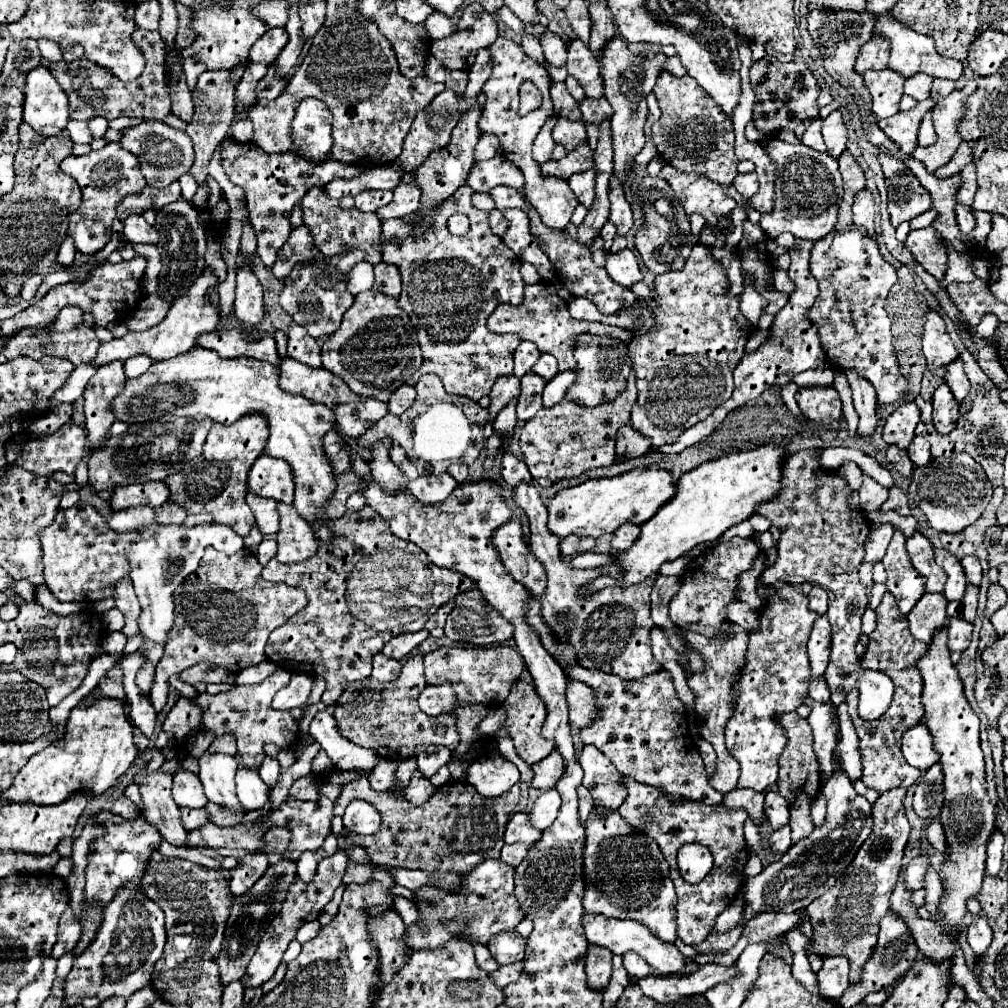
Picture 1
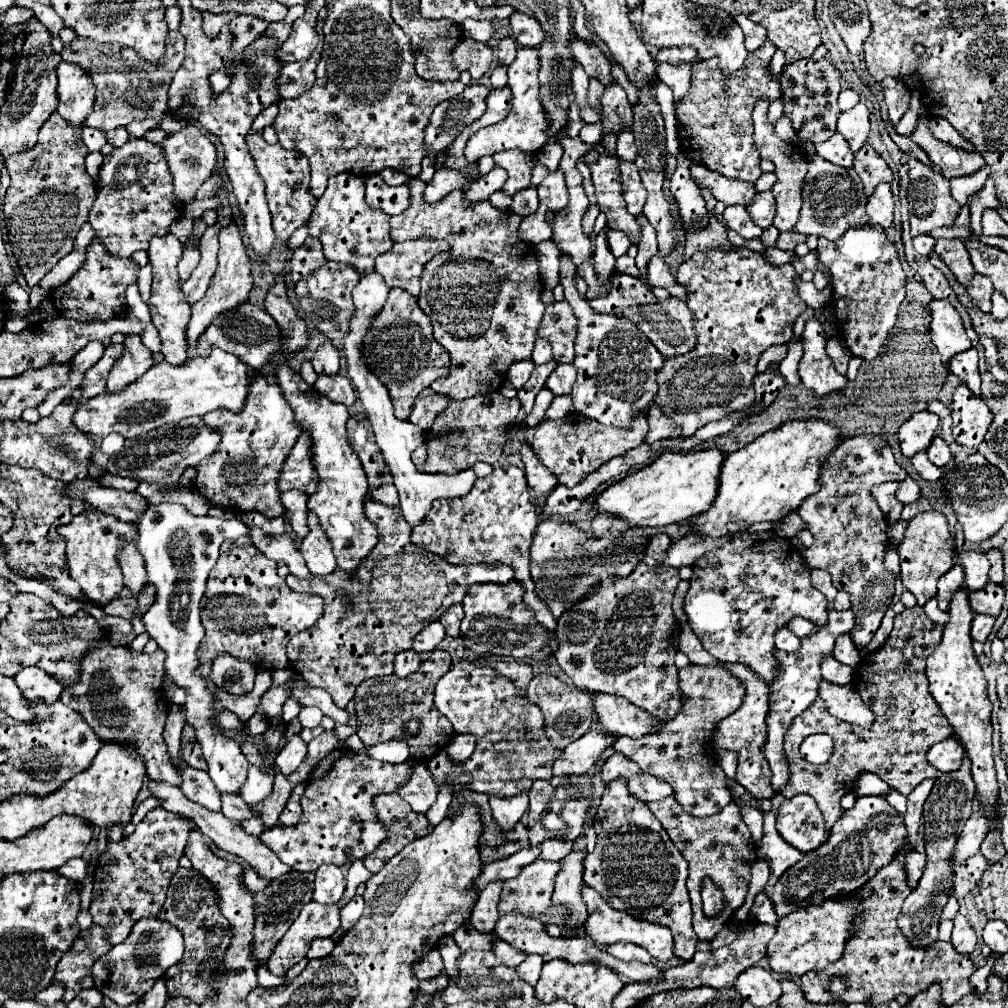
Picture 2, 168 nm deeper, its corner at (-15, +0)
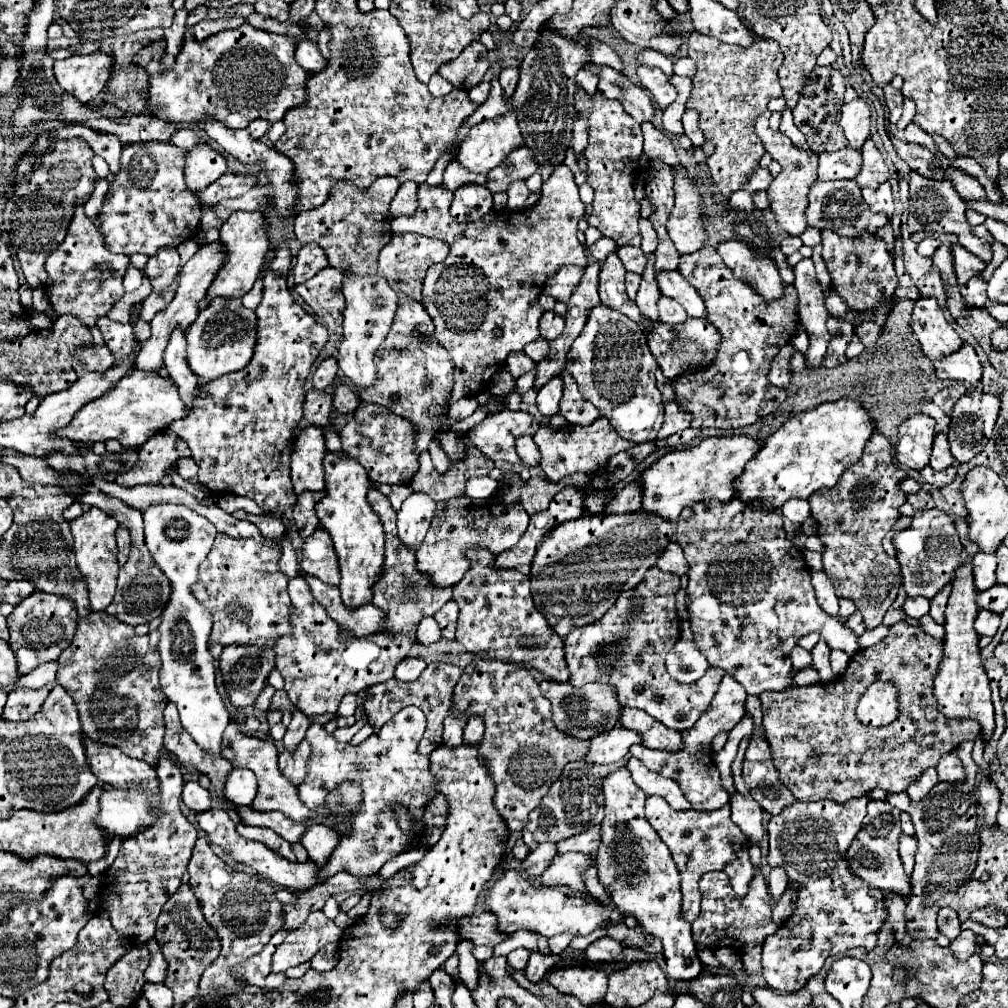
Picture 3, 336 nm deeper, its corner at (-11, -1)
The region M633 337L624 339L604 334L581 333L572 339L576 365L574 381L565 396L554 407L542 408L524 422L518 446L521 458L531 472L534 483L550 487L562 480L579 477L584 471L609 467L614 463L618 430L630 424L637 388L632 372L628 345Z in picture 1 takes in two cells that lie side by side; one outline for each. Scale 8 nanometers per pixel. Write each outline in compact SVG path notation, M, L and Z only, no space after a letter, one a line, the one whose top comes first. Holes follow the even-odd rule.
M587 332L576 334L571 346L576 361L576 365L572 369L575 376L573 384L566 389L565 400L574 401L574 404L588 409L617 400L617 396L628 388L628 377L632 372L632 357L629 354L628 345L632 341L633 337L624 339Z
M631 372L628 388L617 396L617 400L608 404L588 409L563 398L554 407L537 411L534 417L523 423L518 442L521 458L527 464L533 482L550 487L562 480L579 477L584 471L612 465L617 455L617 432L621 427L630 424L630 415L637 396L634 372Z

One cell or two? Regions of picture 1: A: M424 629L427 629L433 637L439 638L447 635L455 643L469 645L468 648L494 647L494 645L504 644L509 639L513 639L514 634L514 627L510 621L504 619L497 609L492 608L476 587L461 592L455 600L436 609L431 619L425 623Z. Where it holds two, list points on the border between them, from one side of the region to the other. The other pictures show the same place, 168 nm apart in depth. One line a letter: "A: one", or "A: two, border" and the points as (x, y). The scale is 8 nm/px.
A: two, border (455, 600), (445, 619), (444, 634)

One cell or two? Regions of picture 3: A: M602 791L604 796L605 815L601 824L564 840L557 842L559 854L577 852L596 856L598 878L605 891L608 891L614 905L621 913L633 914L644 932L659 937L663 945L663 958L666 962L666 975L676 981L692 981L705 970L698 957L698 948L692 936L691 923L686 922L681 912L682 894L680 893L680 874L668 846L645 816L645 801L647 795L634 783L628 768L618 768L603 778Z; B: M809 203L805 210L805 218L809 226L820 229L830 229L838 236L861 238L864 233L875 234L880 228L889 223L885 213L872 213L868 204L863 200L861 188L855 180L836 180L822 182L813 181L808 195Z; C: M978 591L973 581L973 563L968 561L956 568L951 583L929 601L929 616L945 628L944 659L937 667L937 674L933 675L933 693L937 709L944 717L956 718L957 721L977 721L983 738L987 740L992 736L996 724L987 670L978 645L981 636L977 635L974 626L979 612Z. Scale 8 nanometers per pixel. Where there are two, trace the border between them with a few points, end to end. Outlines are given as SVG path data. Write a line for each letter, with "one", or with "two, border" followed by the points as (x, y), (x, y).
A: two, border (601, 824), (600, 845), (595, 854)
B: one
C: two, border (950, 584), (950, 593), (944, 610), (943, 625)

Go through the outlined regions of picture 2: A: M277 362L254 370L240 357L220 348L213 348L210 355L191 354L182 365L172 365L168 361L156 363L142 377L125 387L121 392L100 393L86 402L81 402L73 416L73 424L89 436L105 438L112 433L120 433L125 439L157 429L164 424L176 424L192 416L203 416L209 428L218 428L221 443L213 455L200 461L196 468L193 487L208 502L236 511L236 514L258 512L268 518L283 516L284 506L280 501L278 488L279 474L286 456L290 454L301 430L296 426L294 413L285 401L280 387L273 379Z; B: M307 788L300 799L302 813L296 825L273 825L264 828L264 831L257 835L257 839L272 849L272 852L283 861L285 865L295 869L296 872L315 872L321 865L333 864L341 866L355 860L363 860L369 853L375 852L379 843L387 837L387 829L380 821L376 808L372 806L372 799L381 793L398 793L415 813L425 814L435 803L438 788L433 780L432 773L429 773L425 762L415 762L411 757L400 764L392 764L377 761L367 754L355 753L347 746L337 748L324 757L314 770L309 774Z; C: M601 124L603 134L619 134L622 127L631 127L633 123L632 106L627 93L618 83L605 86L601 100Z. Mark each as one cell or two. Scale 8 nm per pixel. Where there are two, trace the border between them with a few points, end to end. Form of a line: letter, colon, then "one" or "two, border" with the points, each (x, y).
A: two, border (257, 370), (256, 378), (251, 383), (243, 407), (239, 412), (218, 408), (202, 415)
B: two, border (414, 761), (411, 765), (407, 781), (403, 782), (395, 791)
C: one

